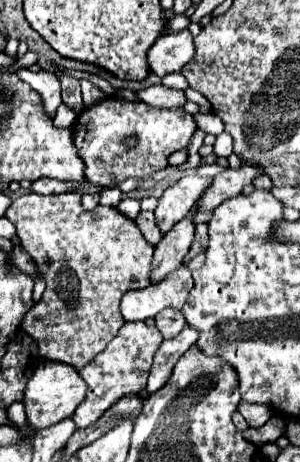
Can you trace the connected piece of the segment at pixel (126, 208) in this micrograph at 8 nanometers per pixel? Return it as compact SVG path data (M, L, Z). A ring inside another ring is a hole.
M122 198L122 202L118 204L118 210L122 214L126 214L130 220L136 220L136 216L140 212L140 200L136 200L136 198Z

